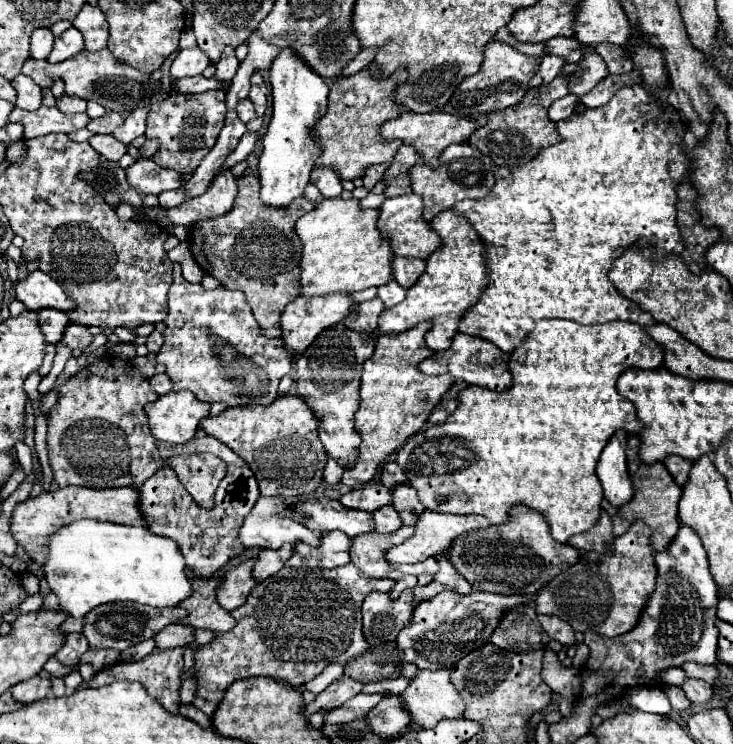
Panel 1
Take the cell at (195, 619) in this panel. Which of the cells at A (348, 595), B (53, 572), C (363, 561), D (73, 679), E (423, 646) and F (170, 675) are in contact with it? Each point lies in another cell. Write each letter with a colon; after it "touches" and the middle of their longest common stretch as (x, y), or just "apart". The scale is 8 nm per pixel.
A: touches (232, 627)
B: touches (191, 589)
C: apart
D: apart
E: apart
F: apart

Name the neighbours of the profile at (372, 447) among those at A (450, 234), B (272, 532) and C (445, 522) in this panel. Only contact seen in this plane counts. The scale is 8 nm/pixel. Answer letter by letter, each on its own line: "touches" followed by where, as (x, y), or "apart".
A: touches (411, 328)
B: apart
C: apart

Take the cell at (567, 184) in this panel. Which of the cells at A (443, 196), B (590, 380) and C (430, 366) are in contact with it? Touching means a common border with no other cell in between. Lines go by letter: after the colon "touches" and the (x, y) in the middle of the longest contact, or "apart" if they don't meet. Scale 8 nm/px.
A: touches (484, 195)
B: touches (575, 322)
C: touches (485, 340)

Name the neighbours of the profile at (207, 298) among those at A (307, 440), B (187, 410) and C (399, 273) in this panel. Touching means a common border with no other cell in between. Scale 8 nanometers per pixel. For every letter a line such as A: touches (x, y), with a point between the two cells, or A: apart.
A: touches (254, 403)
B: touches (193, 393)
C: apart

